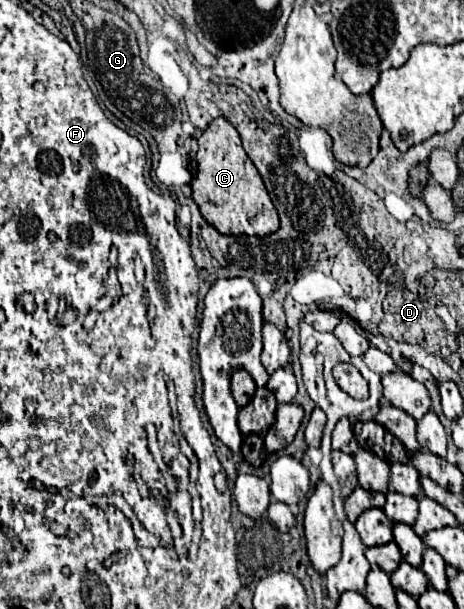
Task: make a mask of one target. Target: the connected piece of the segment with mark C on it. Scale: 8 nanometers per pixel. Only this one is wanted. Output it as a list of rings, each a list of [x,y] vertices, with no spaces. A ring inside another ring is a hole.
[[[224,117],[214,119],[198,139],[198,145],[198,169],[190,185],[202,217],[224,235],[272,235],[280,227],[278,213],[262,183],[260,173],[242,149],[240,135],[232,123],[228,123]]]

